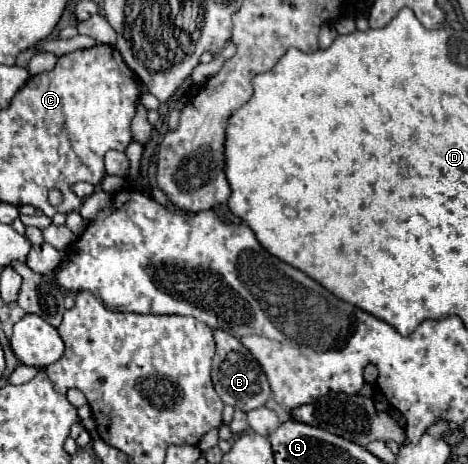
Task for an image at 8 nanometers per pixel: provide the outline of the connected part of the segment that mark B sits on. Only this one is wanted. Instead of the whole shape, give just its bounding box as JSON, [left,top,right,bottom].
[212,329,270,411]

